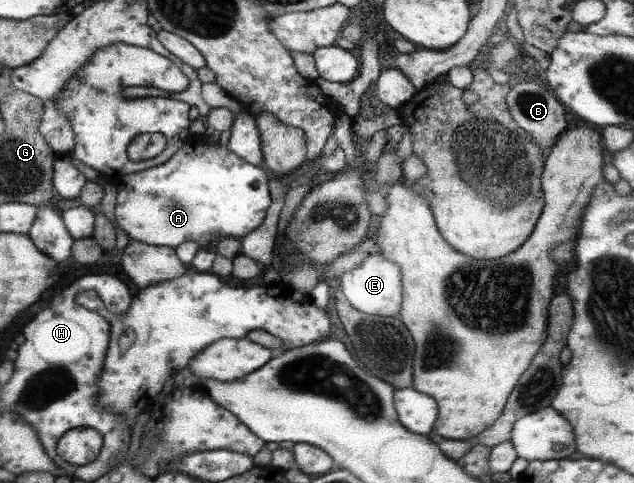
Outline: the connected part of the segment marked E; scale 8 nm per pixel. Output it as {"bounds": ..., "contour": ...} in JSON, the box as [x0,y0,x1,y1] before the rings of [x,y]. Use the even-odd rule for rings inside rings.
{"bounds":[341,254,401,316],"contour":[[[369,254],[357,268],[341,275],[341,292],[347,302],[365,314],[395,316],[401,304],[401,272],[381,254]]]}

